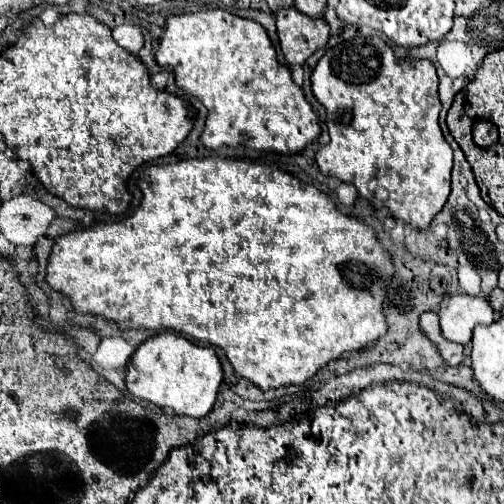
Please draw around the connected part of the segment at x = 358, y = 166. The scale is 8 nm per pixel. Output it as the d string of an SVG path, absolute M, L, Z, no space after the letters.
M353 38L325 52L311 74L313 94L327 108L329 144L317 152L323 174L337 176L341 182L355 184L357 192L375 208L387 206L391 216L419 230L427 228L435 214L445 206L451 190L453 150L439 128L439 94L435 64L427 59L403 60L379 38Z

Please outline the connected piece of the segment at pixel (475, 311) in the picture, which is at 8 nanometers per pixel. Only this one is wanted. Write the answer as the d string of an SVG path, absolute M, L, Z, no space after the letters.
M453 294L445 296L445 300L441 302L439 318L443 336L451 342L467 346L471 342L473 328L477 324L491 324L495 320L495 312L487 298Z

